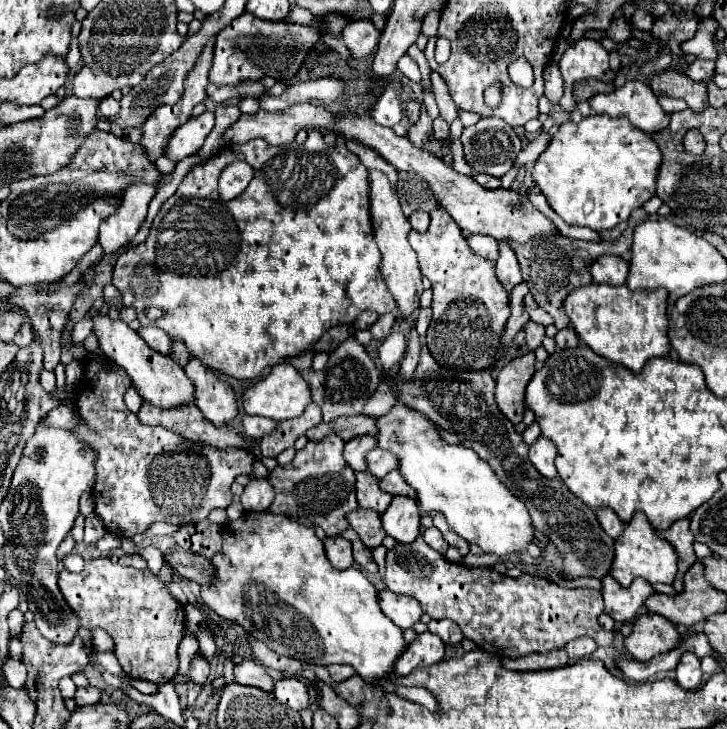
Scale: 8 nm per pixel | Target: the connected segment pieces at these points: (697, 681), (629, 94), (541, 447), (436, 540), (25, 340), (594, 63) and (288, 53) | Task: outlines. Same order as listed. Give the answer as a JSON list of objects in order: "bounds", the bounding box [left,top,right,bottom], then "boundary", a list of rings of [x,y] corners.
[{"bounds":[676,653,702,691],"boundary":[[[684,653],[678,667],[676,667],[676,681],[682,689],[694,691],[702,687],[702,669],[700,669],[700,659],[694,653]]]},{"bounds":[590,81,670,135],"boundary":[[[626,81],[608,95],[594,95],[590,107],[594,113],[628,117],[632,125],[648,135],[656,135],[670,125],[670,113],[660,107],[658,97],[642,81]]]},{"bounds":[530,437,558,479],"boundary":[[[538,437],[536,443],[530,445],[530,461],[538,469],[538,473],[542,473],[546,479],[554,479],[558,475],[554,459],[556,459],[556,447],[554,443],[550,443],[550,439]]]},{"bounds":[424,527,448,553],"boundary":[[[430,527],[430,529],[426,529],[424,531],[424,541],[434,549],[434,551],[438,551],[438,553],[446,553],[446,549],[448,549],[448,543],[444,541],[444,537],[442,537],[442,533],[436,529],[436,527]]]},{"bounds":[14,321,32,347],"boundary":[[[24,321],[22,327],[18,329],[18,333],[14,335],[14,343],[16,343],[18,347],[28,347],[28,345],[32,343],[32,327],[30,327],[28,321]]]},{"bounds":[558,39,616,113],"boundary":[[[580,39],[574,47],[566,49],[558,65],[564,79],[564,95],[560,99],[560,107],[566,113],[572,113],[576,109],[572,93],[576,81],[582,81],[586,77],[610,81],[616,77],[616,73],[608,65],[608,51],[598,41],[592,39]]]},{"bounds":[210,13,352,85],"boundary":[[[242,13],[238,19],[234,19],[216,35],[210,83],[238,85],[244,81],[260,81],[264,77],[272,77],[276,81],[292,81],[300,71],[308,53],[314,49],[314,43],[318,43],[326,33],[340,37],[342,29],[350,21],[352,19],[346,15],[328,13],[318,17],[314,25],[300,25],[300,23],[286,23],[286,21],[266,21],[250,13]]]}]

